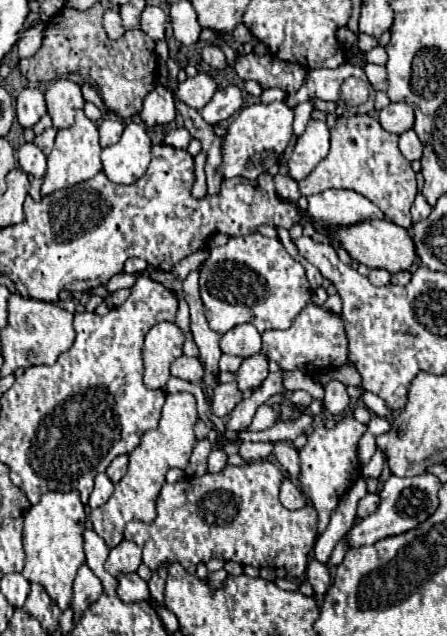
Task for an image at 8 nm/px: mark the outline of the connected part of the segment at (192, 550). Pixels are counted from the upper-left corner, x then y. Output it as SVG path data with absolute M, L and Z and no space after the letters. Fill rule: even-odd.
M268 460L248 462L244 466L226 466L218 474L206 472L200 478L182 478L174 484L164 484L156 502L156 518L152 522L132 520L124 526L124 538L132 540L142 548L142 562L154 572L162 562L180 562L188 572L194 572L200 562L210 558L220 558L224 562L232 560L242 566L250 564L254 568L286 568L288 576L302 576L308 566L308 556L314 548L318 530L318 514L314 506L304 506L300 510L288 510L278 500L278 490L284 480L280 468Z

